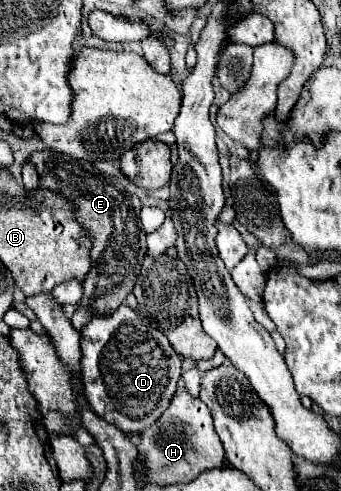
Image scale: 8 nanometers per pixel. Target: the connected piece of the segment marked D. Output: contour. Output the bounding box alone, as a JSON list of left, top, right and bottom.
[81,304,181,434]

